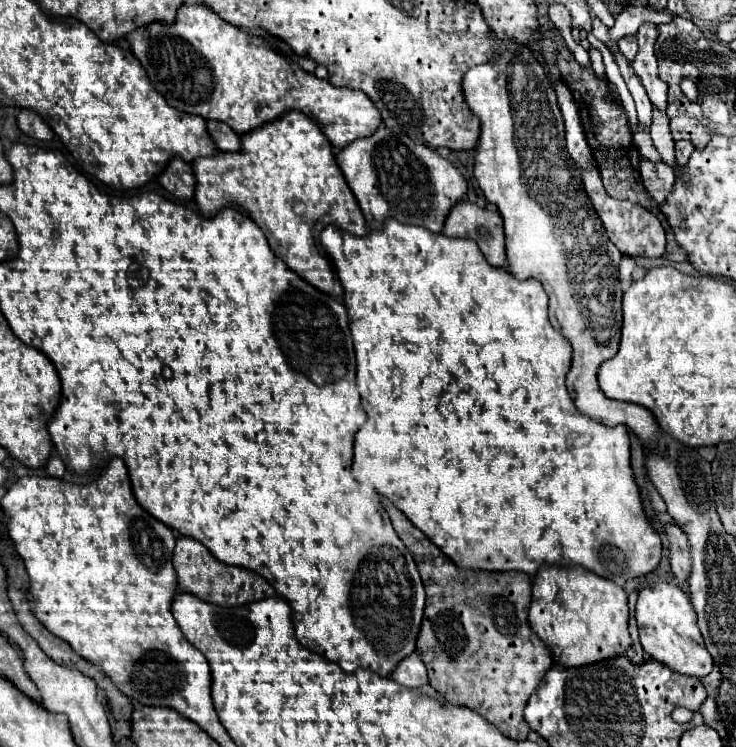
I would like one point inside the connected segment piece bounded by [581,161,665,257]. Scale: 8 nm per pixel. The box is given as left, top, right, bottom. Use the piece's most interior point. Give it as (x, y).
(636, 233)

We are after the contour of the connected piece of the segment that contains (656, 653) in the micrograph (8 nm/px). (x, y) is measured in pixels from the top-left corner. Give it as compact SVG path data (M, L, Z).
M665 581L645 587L639 593L635 617L639 625L641 647L651 659L663 661L663 665L683 675L705 677L711 673L713 659L703 643L703 637L697 627L697 615L683 589L679 589L673 583L665 583Z

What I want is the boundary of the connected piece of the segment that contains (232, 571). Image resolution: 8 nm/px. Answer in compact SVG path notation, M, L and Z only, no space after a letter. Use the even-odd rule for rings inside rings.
M185 535L177 537L177 545L173 551L173 567L177 571L179 589L185 593L193 593L207 603L235 607L235 605L245 605L275 595L275 589L261 575L237 565L219 563L219 559L215 559L205 545Z

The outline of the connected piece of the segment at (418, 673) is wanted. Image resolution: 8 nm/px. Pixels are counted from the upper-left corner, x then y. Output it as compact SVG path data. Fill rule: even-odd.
M411 653L395 667L395 671L391 673L391 679L405 687L421 687L427 683L425 663L419 659L417 653Z

